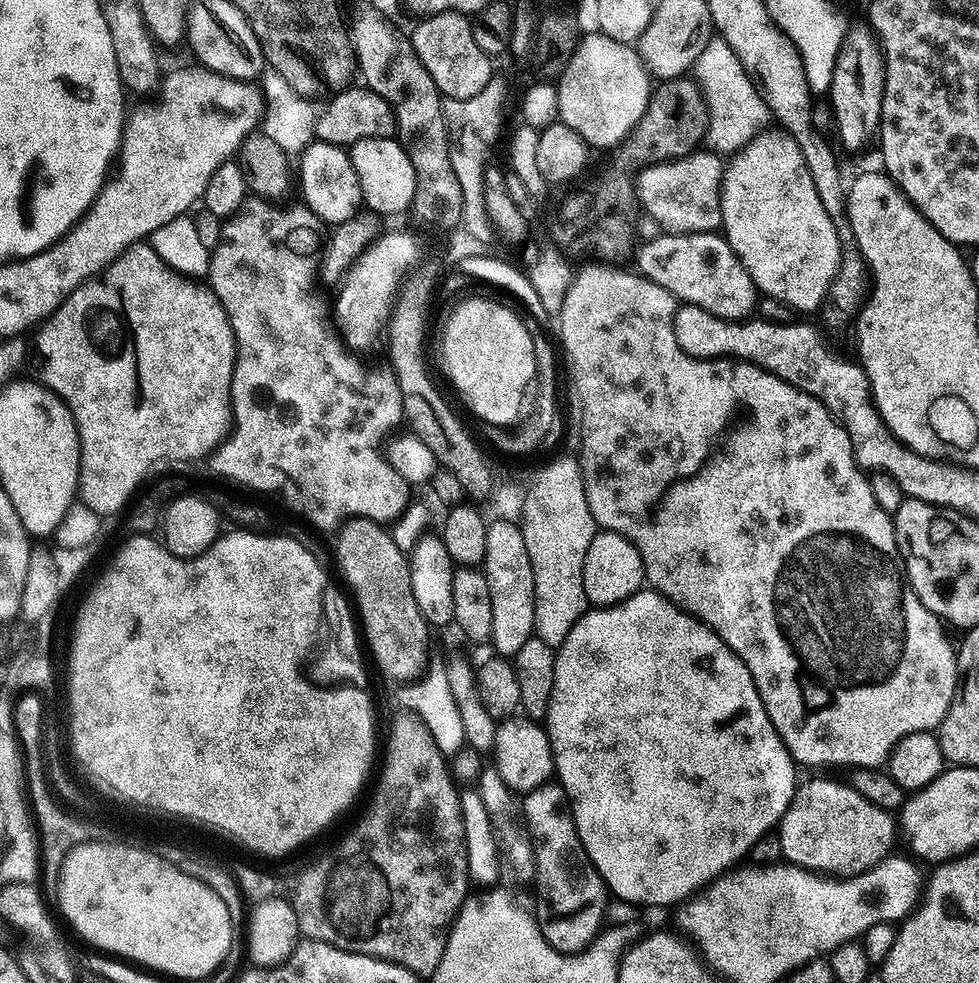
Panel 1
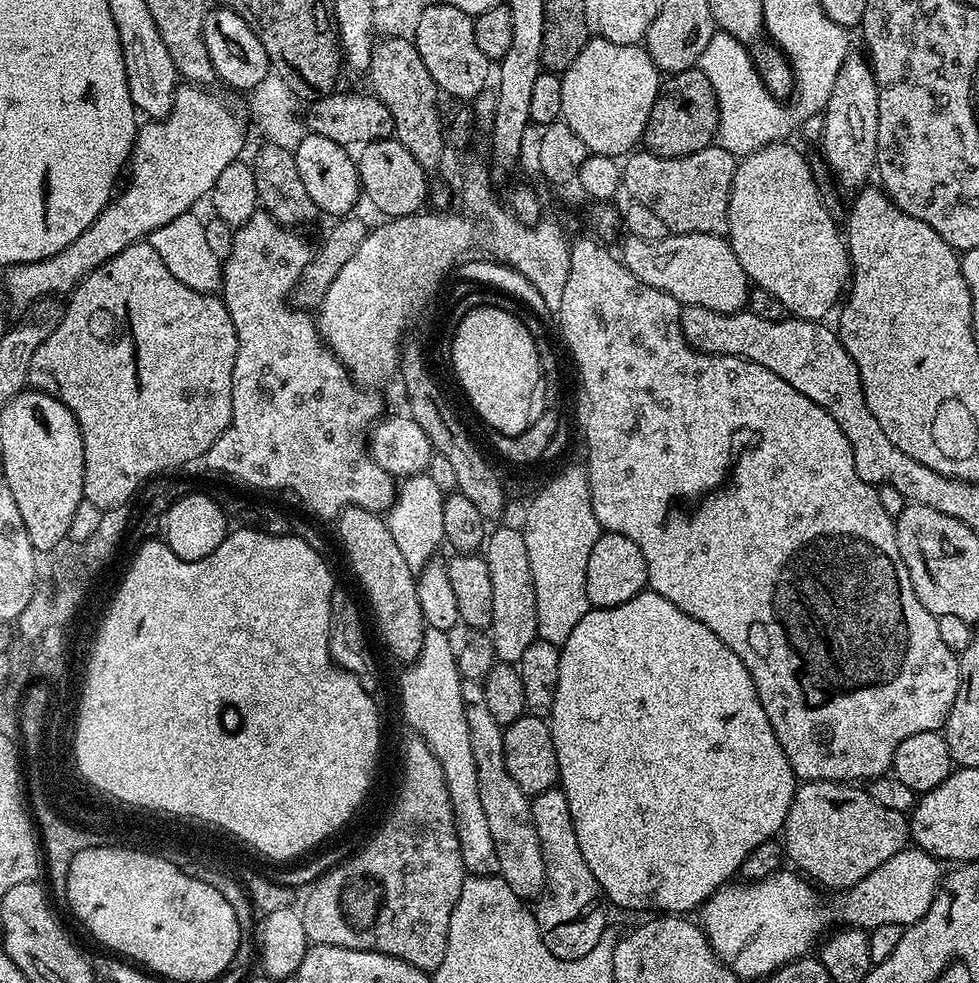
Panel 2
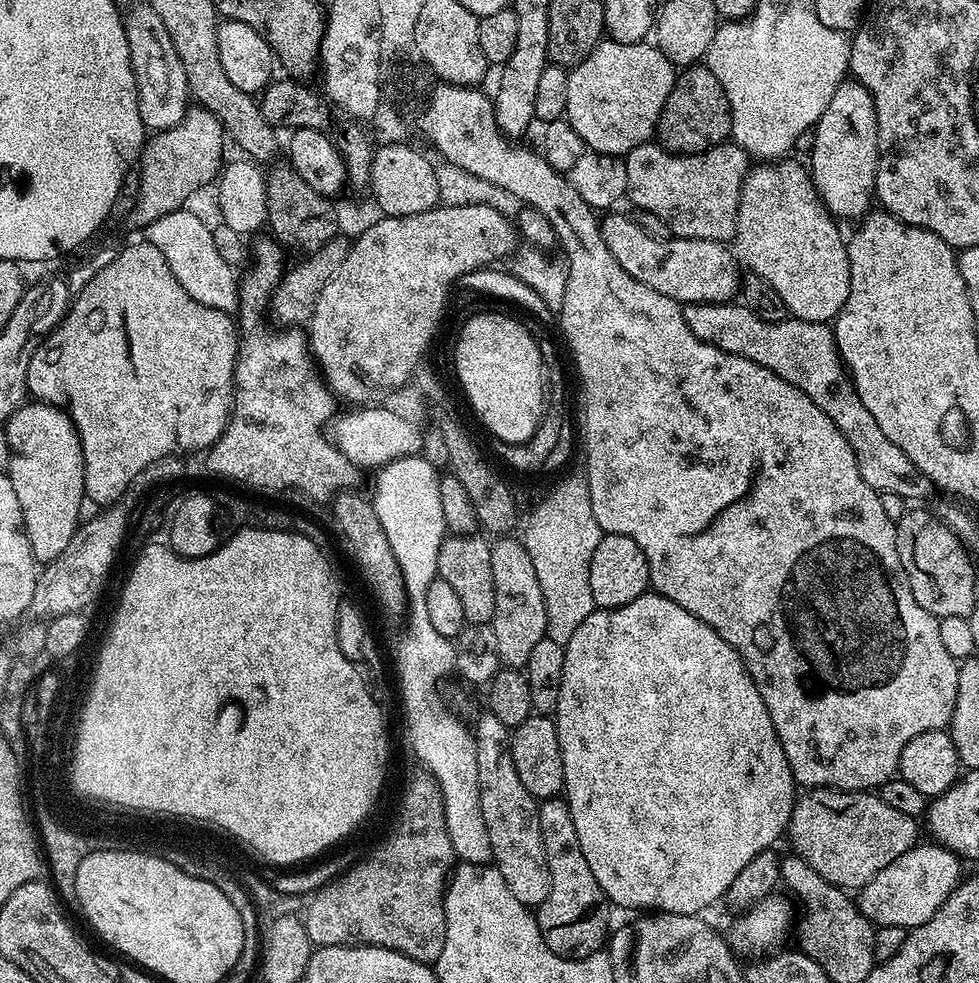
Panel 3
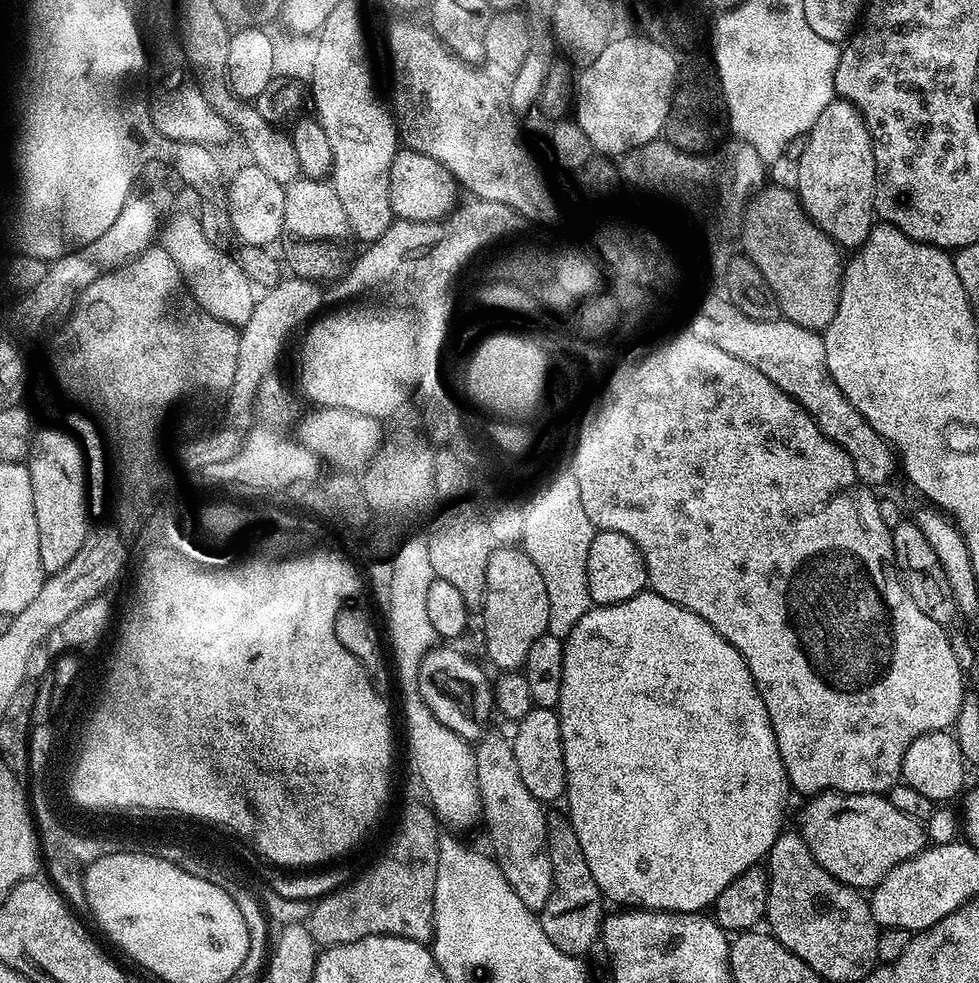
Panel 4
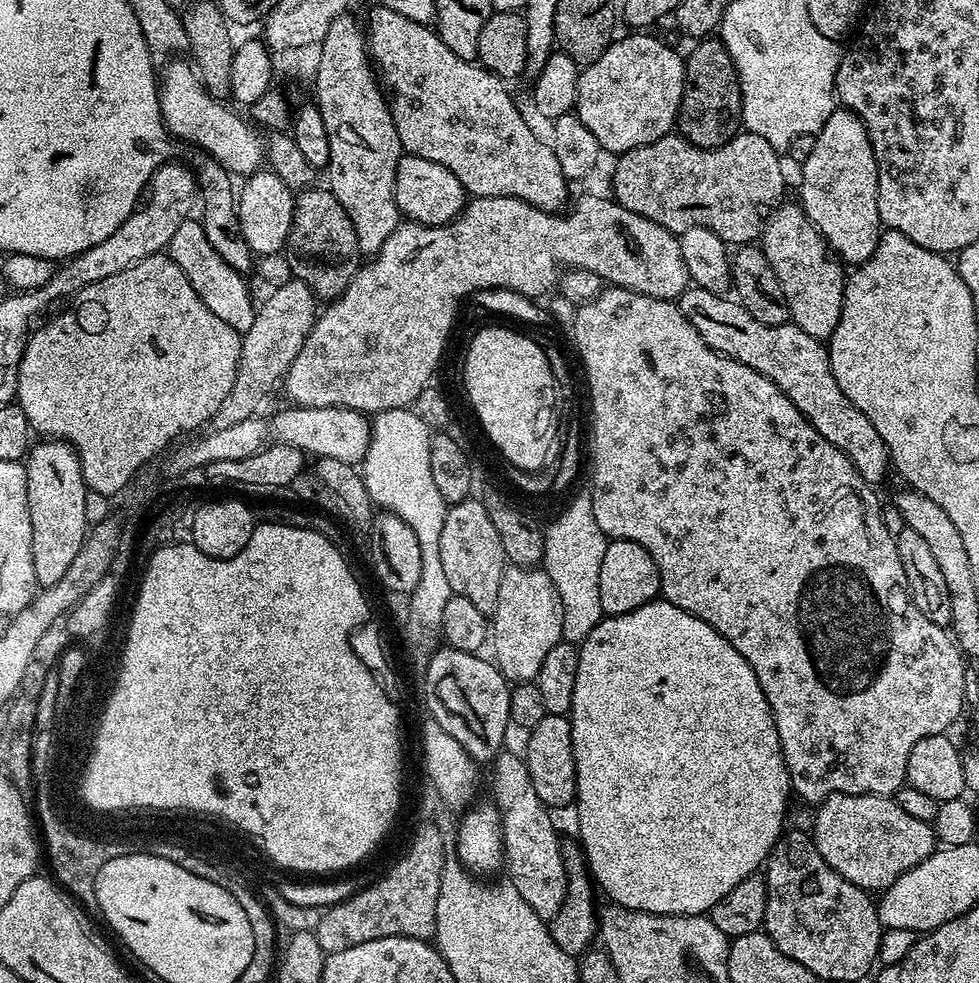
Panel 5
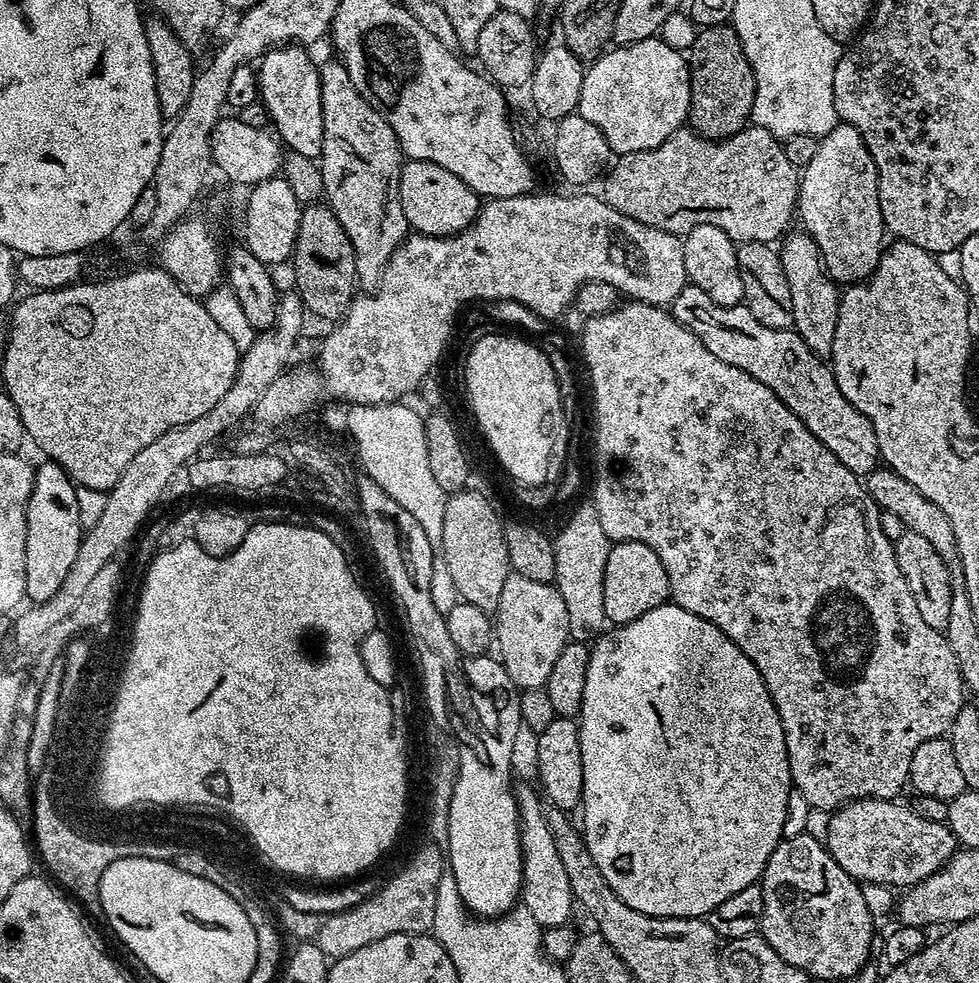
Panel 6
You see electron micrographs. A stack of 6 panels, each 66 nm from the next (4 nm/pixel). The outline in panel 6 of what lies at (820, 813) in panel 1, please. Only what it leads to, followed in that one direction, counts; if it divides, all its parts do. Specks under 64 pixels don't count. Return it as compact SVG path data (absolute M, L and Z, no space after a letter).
M849 800L829 815L832 817L828 820L826 847L834 862L838 862L846 874L865 885L889 884L892 888L907 890L934 874L955 854L958 843L947 823L926 822L926 818L918 818L907 803L900 803L896 800Z

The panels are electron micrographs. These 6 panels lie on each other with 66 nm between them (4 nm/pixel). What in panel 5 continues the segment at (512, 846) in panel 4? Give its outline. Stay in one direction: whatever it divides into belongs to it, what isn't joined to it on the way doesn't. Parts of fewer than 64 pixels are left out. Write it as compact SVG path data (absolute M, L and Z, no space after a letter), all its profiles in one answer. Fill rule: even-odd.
M508 750L501 751L491 761L492 796L496 812L500 815L500 833L504 847L503 867L508 868L507 879L522 894L526 906L542 918L550 918L564 901L564 867L560 854L560 840L556 828L552 825L553 813L548 805L538 798L530 782L528 768L519 755L511 756ZM552 815L552 816L551 816Z

